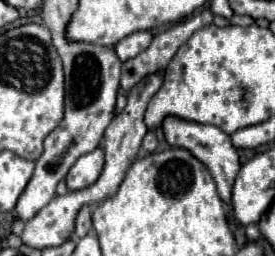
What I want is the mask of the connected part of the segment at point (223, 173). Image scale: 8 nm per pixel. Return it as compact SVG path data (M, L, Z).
M167 116L161 124L163 128L163 134L165 134L165 142L169 146L179 146L179 148L185 148L189 150L197 160L201 160L211 176L215 178L215 184L217 184L217 190L219 190L219 196L223 202L229 202L231 200L231 188L233 188L233 182L237 178L237 172L241 168L239 164L239 154L235 150L235 146L231 144L231 136L225 134L221 128L217 126L211 126L211 124L199 124L199 122L189 122L189 120L181 120L181 118L175 118L175 116Z

